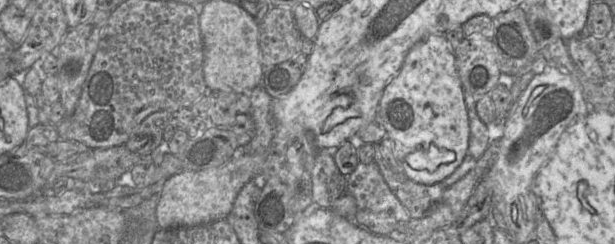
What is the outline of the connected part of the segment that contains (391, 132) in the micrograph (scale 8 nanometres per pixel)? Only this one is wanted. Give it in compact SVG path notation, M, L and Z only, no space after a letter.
M429 35L409 50L399 72L390 80L383 90L379 102L379 117L386 131L386 136L392 141L393 152L398 163L404 170L406 176L412 181L425 185L443 182L461 164L465 156L468 154L469 121L464 100L464 88L457 71L455 54L444 35Z

